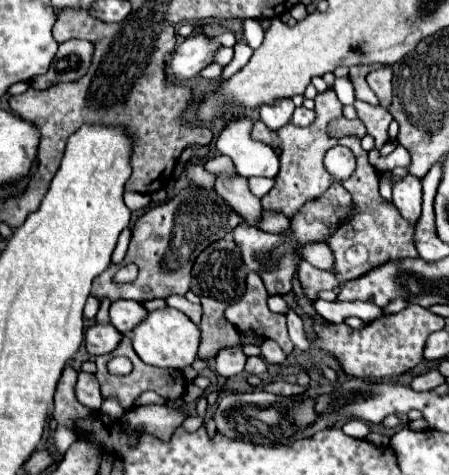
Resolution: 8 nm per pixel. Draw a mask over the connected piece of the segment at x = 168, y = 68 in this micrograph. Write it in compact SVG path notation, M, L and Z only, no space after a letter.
M225 32L219 36L197 34L185 38L173 52L171 62L165 64L165 72L175 80L189 80L197 76L209 62L213 62L213 52L219 46L233 46L235 34Z

